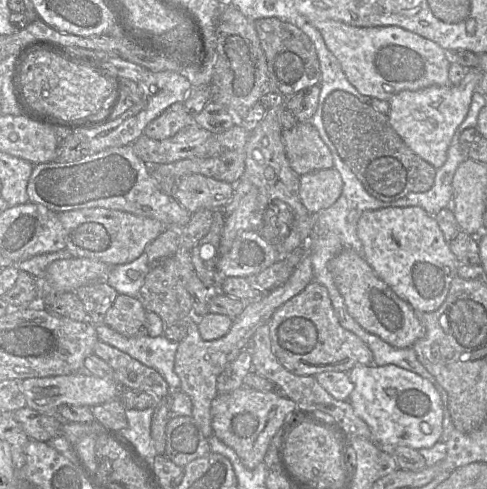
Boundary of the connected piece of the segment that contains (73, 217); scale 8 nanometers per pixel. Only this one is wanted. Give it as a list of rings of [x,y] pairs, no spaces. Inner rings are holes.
[[[102,207],[57,213],[64,229],[66,249],[72,258],[91,258],[111,266],[127,264],[141,256],[146,247],[168,226],[129,212]]]

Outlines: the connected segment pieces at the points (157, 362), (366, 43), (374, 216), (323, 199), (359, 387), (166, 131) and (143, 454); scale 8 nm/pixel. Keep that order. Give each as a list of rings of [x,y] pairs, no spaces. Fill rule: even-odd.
[[[105,324],[96,326],[99,340],[117,348],[142,364],[157,370],[166,380],[171,391],[182,391],[181,382],[174,370],[179,343],[159,337],[129,338]]]
[[[336,20],[315,22],[348,81],[363,95],[389,101],[395,94],[449,84],[450,54],[435,42],[399,26],[356,27]]]
[[[419,206],[364,211],[357,224],[362,255],[374,272],[418,313],[437,310],[445,301],[460,266],[435,216]]]
[[[335,168],[322,169],[300,176],[300,199],[313,214],[330,207],[340,197],[342,177]]]
[[[393,364],[356,366],[348,371],[348,376],[354,384],[354,389],[348,401],[355,414],[370,428],[374,442],[408,446],[419,450],[431,448],[440,440],[443,432],[443,404],[439,392],[430,381]]]
[[[177,102],[165,109],[143,130],[143,134],[154,140],[164,140],[174,136],[178,131],[193,122],[183,103]]]
[[[155,407],[144,410],[126,409],[128,427],[120,430],[119,436],[123,438],[135,451],[138,459],[150,467],[157,455],[151,438],[151,423]]]

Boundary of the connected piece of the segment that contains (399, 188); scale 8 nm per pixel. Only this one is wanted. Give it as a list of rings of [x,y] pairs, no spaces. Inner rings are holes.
[[[336,90],[327,96],[323,109],[324,127],[342,160],[373,197],[392,202],[410,193],[424,193],[432,188],[436,171],[414,153],[392,127],[388,115],[352,94]]]

